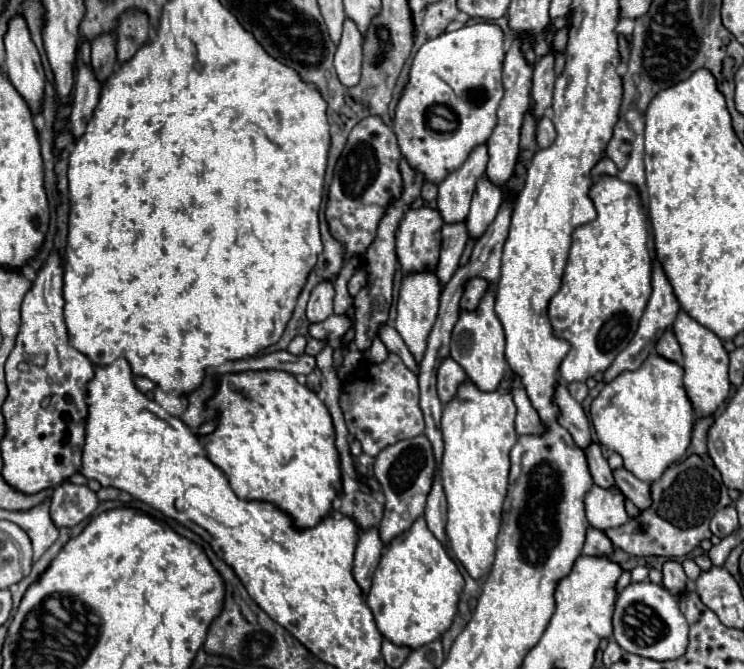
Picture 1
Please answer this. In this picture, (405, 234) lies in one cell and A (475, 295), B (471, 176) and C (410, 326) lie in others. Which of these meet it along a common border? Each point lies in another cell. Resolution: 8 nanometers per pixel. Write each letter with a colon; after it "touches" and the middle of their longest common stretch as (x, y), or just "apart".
A: apart
B: touches (439, 212)
C: touches (420, 271)

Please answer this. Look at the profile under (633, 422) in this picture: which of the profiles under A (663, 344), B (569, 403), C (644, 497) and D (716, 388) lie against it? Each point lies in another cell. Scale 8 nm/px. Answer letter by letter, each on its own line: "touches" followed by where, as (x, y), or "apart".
A: touches (667, 358)
B: touches (591, 427)
C: touches (636, 476)
D: touches (684, 387)

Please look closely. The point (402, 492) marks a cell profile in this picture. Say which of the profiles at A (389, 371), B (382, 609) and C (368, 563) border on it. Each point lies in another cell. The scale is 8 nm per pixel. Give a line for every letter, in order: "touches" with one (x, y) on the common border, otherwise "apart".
A: touches (398, 441)
B: touches (404, 530)
C: touches (380, 536)

